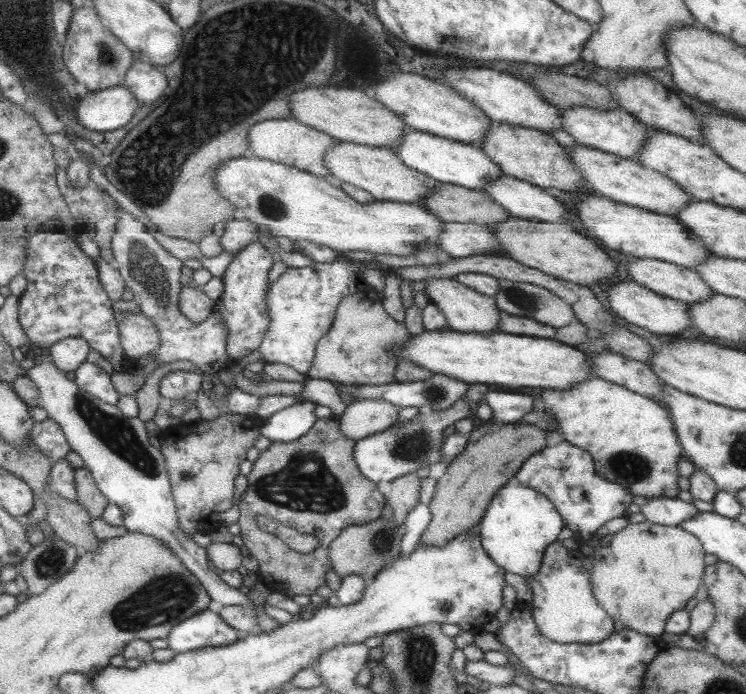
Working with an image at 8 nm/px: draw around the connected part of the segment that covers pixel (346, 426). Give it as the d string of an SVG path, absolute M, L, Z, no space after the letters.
M356 399L344 410L340 419L340 431L352 440L390 428L398 420L401 407L382 399Z

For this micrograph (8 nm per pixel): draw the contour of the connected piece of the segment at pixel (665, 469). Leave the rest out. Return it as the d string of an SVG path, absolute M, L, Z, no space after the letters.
M592 376L578 385L566 390L544 389L540 400L534 400L533 409L542 410L554 417L554 426L547 432L558 432L570 442L594 454L597 474L610 482L617 482L632 495L652 498L677 498L681 489L678 485L678 462L685 458L685 452L675 431L669 409L662 403L654 401L623 386L608 382L604 378Z

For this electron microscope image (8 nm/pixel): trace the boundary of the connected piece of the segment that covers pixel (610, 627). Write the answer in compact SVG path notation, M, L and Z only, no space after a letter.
M557 541L546 548L540 570L534 576L526 577L534 594L533 601L527 604L532 610L532 619L540 634L550 638L554 644L602 642L616 631L614 619L606 613L594 597L592 580L590 580L592 565L594 565L592 556L584 555L579 549L565 548L562 542Z

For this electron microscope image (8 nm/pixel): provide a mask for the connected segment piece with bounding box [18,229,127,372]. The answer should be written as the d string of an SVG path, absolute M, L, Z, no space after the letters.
M38 230L28 237L26 243L26 261L23 274L28 282L24 294L19 296L19 322L39 352L47 351L60 339L78 336L88 341L92 349L97 350L113 364L114 371L126 372L126 354L120 342L119 322L112 311L112 300L104 290L99 271L93 258L84 254L76 237L52 230Z

